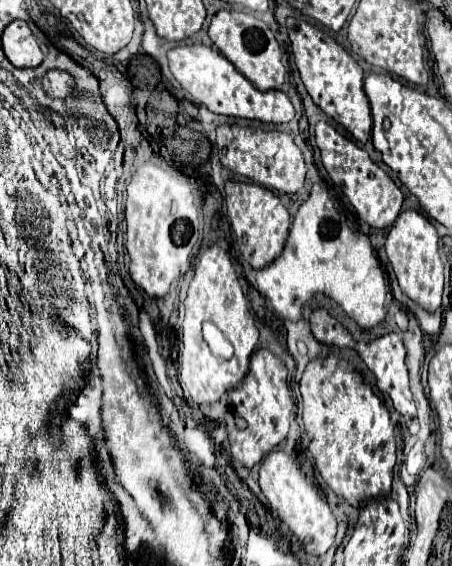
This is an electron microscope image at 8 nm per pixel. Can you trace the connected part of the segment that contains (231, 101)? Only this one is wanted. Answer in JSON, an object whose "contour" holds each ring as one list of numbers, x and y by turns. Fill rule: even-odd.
{"contour":[[201,43,177,45,169,51,169,69,173,77,181,83,181,87,189,91,193,99,205,105,211,113,259,119,265,123,287,123,295,117,295,109,283,91,271,89,261,93,213,47,205,47]]}

